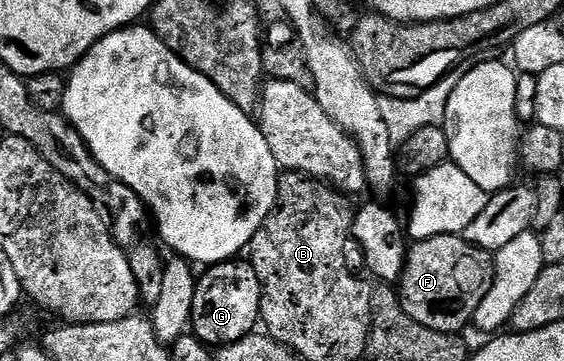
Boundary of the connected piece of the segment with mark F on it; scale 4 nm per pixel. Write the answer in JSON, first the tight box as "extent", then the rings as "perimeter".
{"extent":[397,234,495,334],"perimeter":[[[446,234],[432,238],[419,238],[410,243],[407,251],[407,263],[403,276],[397,283],[399,305],[417,324],[433,328],[433,332],[442,334],[459,334],[466,326],[472,325],[477,307],[485,300],[485,292],[495,284],[495,259],[492,251],[477,248],[460,235]]]}

